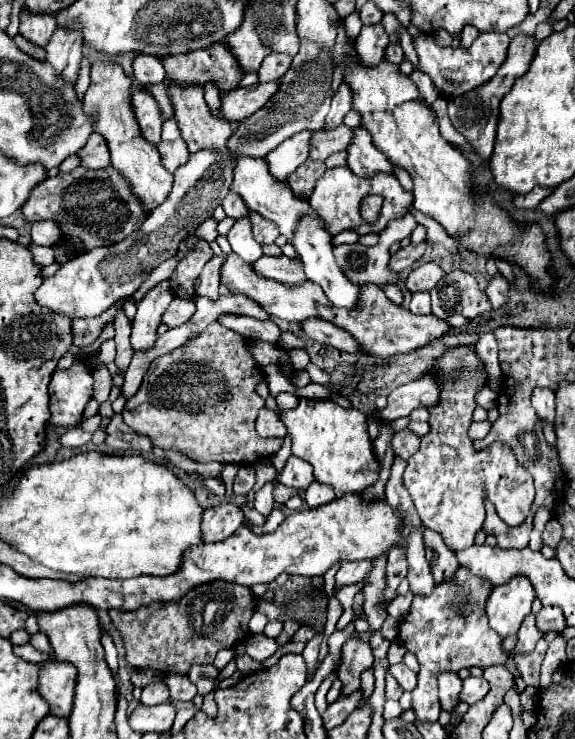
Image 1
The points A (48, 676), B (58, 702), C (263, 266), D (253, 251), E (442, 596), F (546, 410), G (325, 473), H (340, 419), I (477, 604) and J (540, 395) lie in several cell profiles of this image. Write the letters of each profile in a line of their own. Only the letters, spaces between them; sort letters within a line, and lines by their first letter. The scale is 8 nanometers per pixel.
A B
C
D
E I
F J
G H

